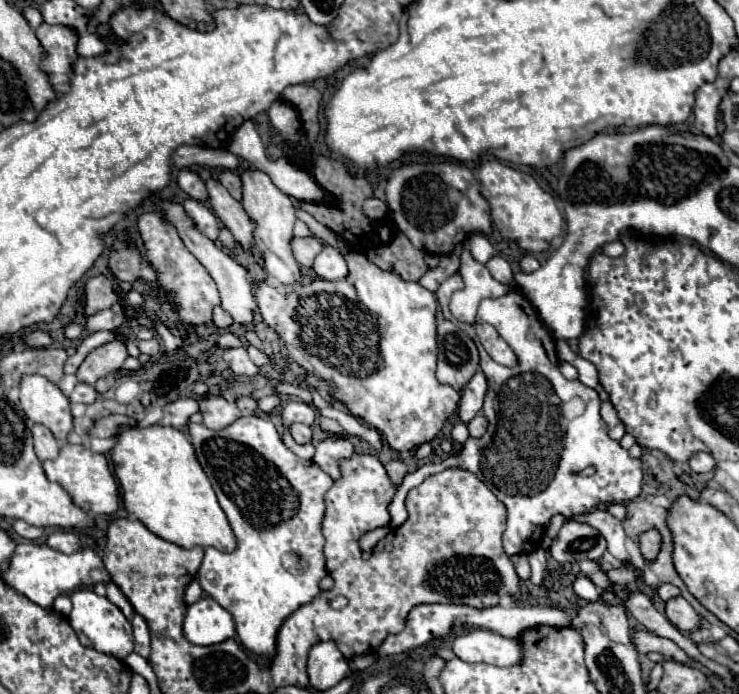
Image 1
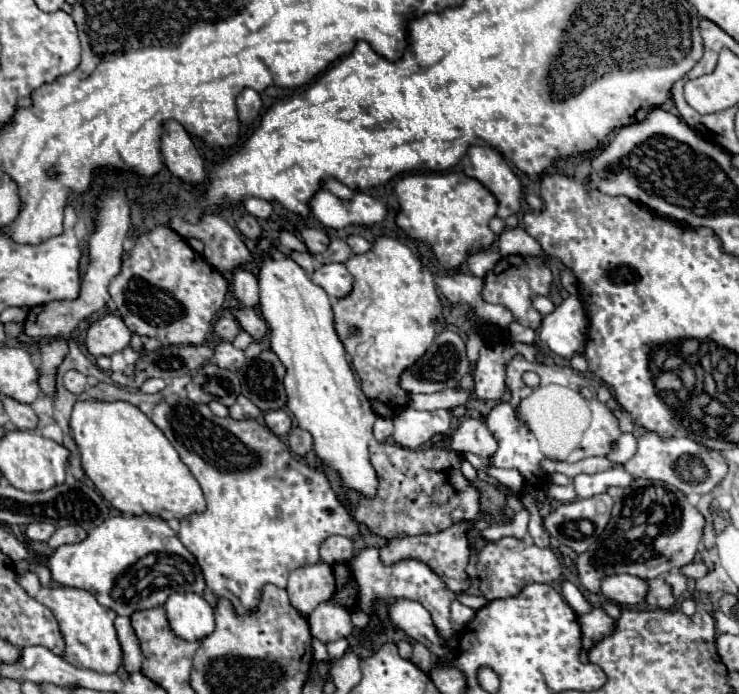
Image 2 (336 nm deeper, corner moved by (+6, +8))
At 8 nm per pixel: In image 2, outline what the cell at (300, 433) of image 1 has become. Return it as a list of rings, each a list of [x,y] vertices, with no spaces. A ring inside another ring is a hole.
[[[294,426],[292,432],[290,432],[290,436],[288,436],[288,446],[290,446],[292,454],[304,456],[306,452],[312,450],[312,436],[306,430]]]

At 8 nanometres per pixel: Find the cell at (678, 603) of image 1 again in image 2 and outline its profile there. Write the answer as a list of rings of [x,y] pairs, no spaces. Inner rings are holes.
[[[630,574],[608,576],[602,580],[600,588],[610,602],[620,606],[636,606],[644,602],[644,596],[648,592],[648,584],[642,578]]]

